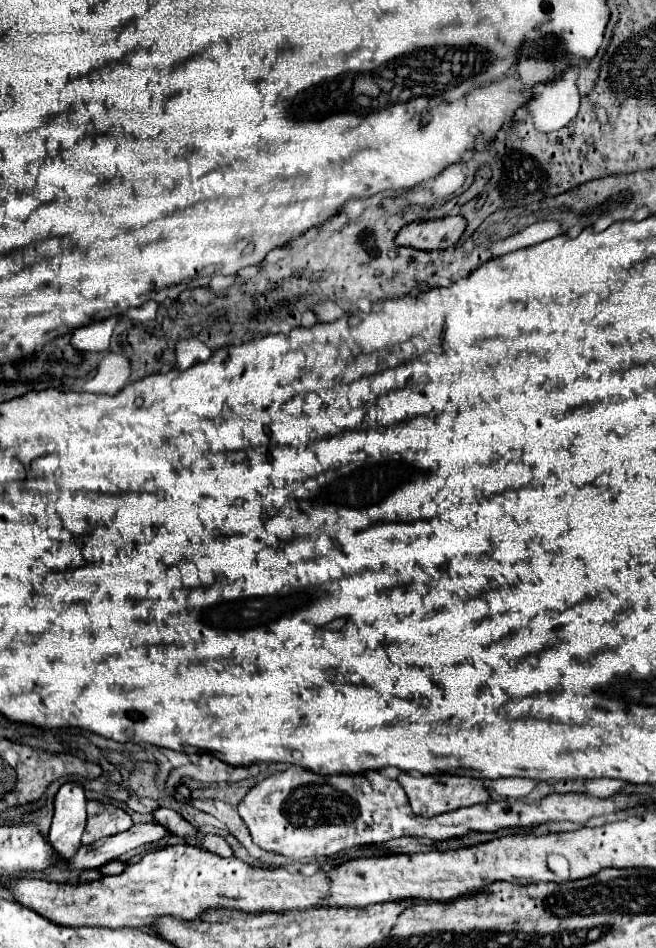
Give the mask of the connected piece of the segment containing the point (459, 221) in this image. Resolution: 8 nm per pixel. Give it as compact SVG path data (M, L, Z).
M449 215L443 219L431 219L425 223L413 223L409 227L403 227L397 233L397 243L405 247L425 249L425 251L449 249L461 239L465 227L467 227L467 221L461 215Z

